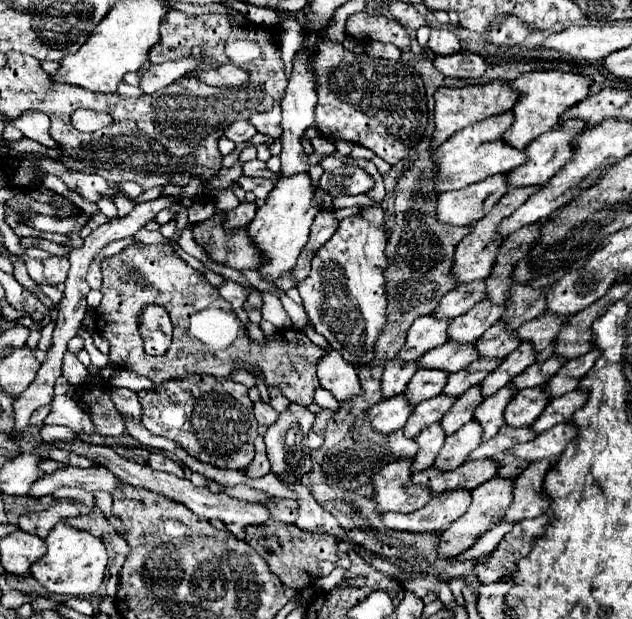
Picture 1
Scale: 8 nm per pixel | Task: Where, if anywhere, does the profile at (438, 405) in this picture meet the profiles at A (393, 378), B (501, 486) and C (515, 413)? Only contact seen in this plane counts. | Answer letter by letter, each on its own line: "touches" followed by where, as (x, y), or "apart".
A: apart
B: apart
C: apart

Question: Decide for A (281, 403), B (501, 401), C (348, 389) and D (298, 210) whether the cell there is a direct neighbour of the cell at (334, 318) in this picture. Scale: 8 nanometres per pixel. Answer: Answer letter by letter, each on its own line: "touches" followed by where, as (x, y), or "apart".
A: apart
B: apart
C: touches (344, 359)
D: touches (306, 314)

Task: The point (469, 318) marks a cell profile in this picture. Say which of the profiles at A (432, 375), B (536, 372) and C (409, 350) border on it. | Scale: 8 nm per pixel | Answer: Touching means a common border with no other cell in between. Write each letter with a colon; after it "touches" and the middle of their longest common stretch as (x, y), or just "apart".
A: apart
B: apart
C: touches (447, 330)

